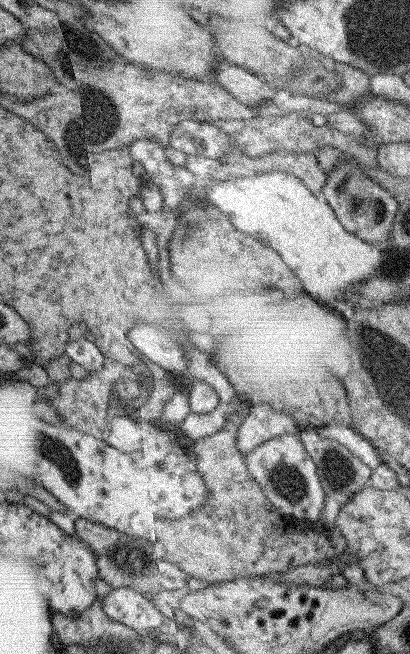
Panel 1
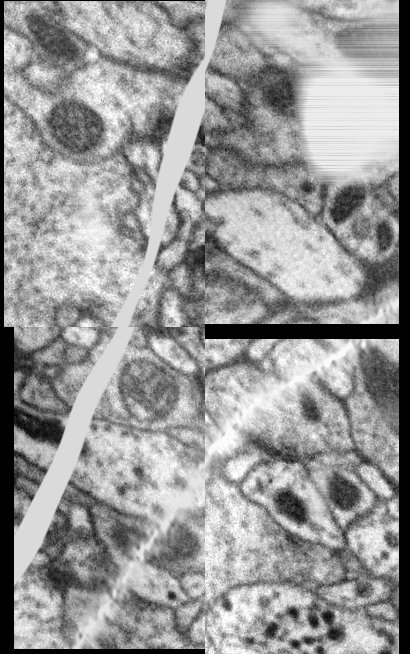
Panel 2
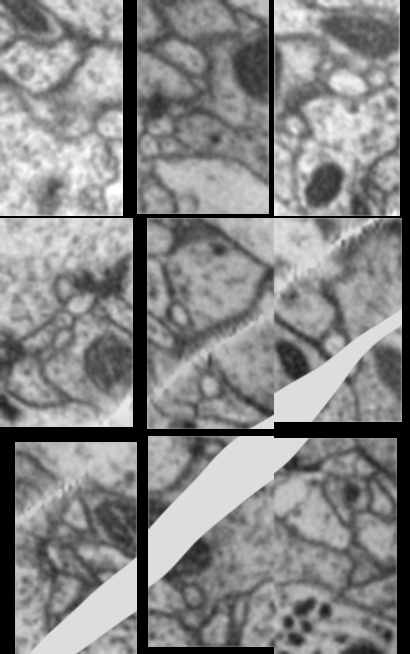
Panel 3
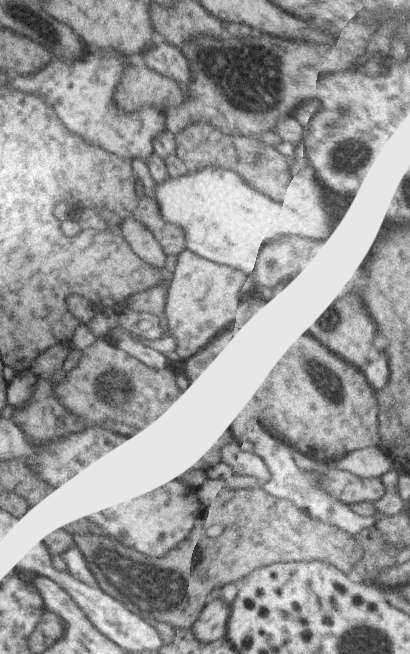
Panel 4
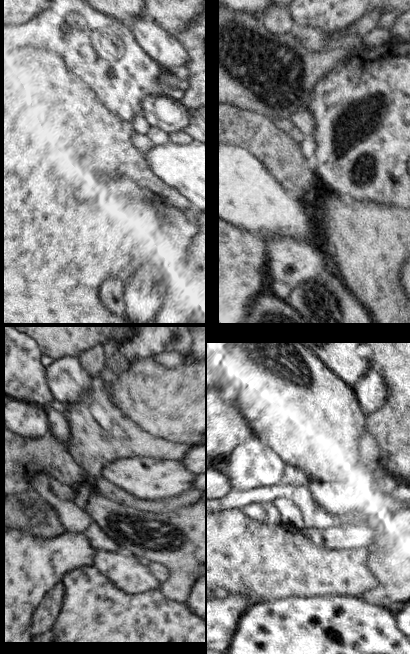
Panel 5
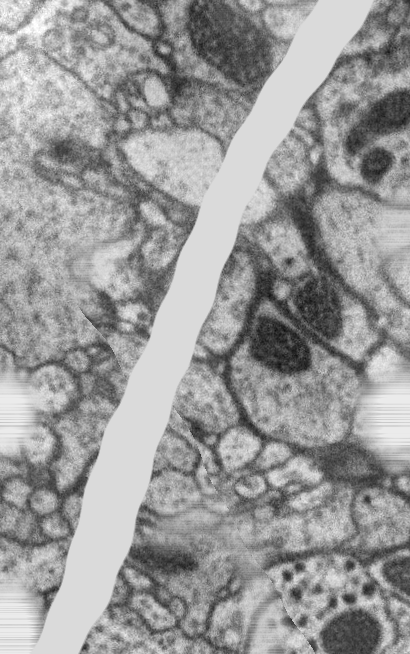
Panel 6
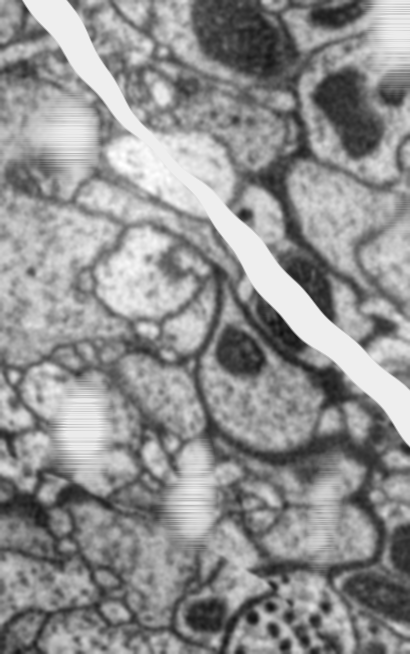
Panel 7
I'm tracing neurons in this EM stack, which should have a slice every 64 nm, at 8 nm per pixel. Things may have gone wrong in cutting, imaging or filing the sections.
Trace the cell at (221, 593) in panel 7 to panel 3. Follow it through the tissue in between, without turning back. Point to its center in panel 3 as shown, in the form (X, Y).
(216, 632)

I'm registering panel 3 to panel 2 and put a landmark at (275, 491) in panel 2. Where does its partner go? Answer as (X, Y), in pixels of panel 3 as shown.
(287, 499)

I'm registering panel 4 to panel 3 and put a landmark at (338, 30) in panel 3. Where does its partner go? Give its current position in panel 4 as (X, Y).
(370, 20)

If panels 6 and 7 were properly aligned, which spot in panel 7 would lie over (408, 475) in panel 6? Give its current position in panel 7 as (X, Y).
(378, 489)

